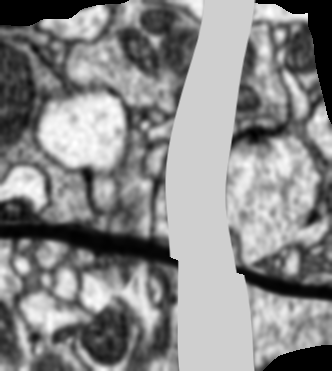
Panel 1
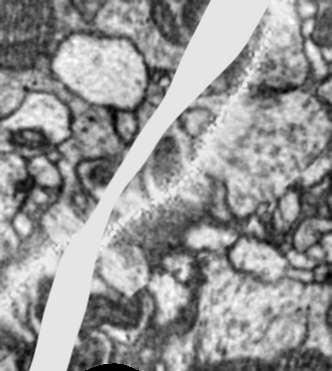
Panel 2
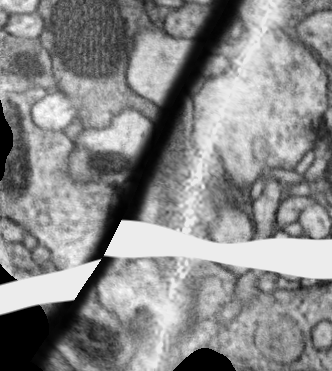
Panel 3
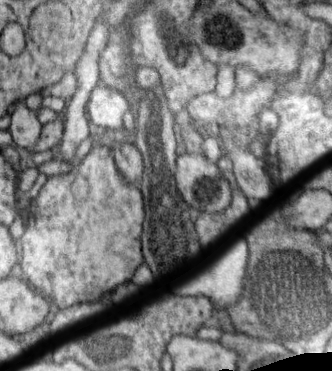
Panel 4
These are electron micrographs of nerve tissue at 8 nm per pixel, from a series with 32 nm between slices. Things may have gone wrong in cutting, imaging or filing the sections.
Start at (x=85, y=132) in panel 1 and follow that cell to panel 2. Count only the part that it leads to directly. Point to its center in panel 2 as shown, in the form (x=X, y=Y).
(x=112, y=74)

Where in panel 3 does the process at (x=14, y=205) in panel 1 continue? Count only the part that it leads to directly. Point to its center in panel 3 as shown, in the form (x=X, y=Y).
(x=111, y=156)

